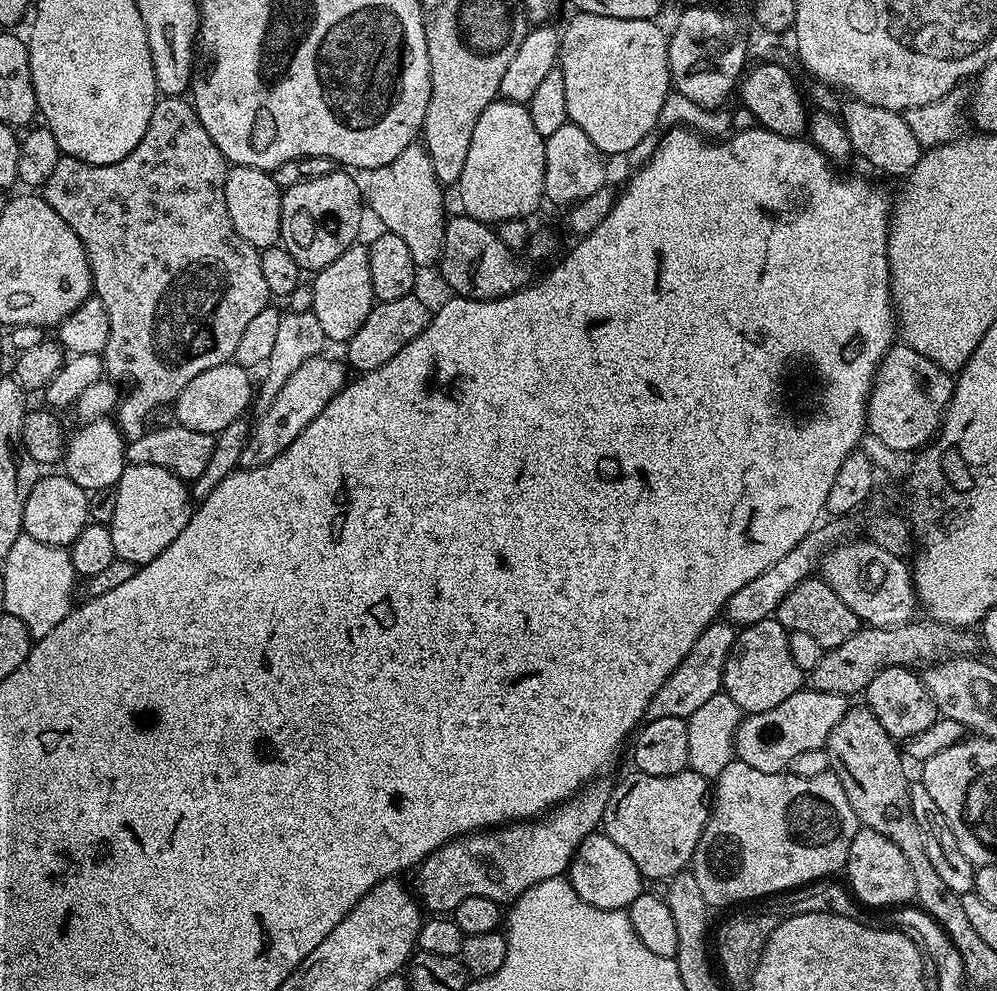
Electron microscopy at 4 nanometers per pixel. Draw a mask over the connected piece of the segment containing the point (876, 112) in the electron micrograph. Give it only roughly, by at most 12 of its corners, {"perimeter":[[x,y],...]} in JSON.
{"perimeter":[[848,98],[853,151],[902,178],[924,149],[904,116]]}

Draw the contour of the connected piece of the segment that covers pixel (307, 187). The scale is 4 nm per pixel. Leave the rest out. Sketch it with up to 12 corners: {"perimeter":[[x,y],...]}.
{"perimeter":[[344,170],[282,192],[280,244],[315,274],[357,243],[362,188]]}

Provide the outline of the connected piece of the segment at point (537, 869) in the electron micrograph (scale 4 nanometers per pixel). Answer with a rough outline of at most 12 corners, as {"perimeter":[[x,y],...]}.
{"perimeter":[[597,778],[542,816],[457,836],[418,865],[432,914],[508,906],[601,827]]}

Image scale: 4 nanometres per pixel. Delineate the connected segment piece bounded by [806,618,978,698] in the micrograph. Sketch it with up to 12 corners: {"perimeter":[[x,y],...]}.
{"perimeter":[[927,618],[861,626],[806,680],[852,698],[883,668],[971,657],[969,629]]}

